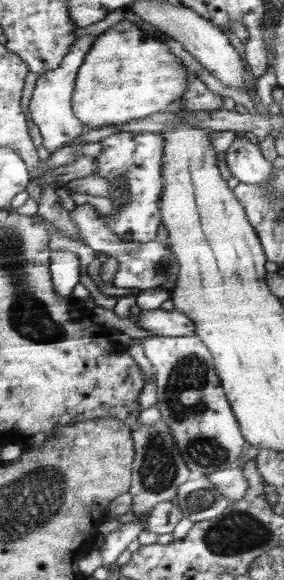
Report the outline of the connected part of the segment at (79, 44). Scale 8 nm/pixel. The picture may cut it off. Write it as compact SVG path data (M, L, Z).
M83 35L77 38L70 49L70 54L64 58L58 68L48 70L48 72L39 74L37 77L36 86L29 102L29 112L31 113L31 120L37 125L39 134L43 137L43 147L49 153L65 147L65 143L73 142L74 139L77 139L88 129L87 126L81 123L81 120L75 117L73 108L71 108L71 98L75 89L75 79L79 67L83 64L83 58L89 52L95 37L98 36Z

